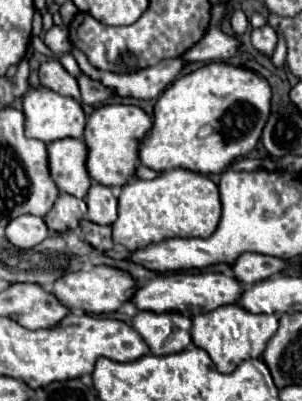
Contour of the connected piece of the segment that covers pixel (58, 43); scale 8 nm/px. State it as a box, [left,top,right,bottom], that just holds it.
[43,26,71,54]

